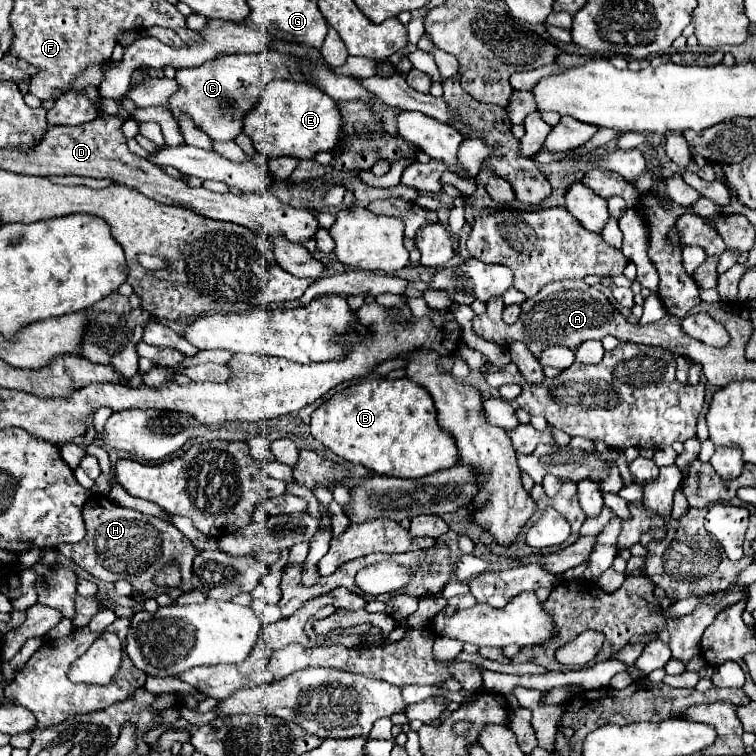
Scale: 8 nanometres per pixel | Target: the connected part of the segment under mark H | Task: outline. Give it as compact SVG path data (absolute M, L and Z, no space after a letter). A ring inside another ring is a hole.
M91 496L83 506L83 520L87 536L77 544L61 544L57 546L57 550L65 554L69 560L73 560L77 566L87 570L89 574L93 574L95 578L103 582L117 582L117 580L131 582L133 598L141 602L167 592L165 588L157 586L153 578L163 566L175 562L177 568L181 570L181 586L169 590L169 594L177 598L191 590L189 582L191 564L197 554L197 548L167 520L117 506L107 496Z

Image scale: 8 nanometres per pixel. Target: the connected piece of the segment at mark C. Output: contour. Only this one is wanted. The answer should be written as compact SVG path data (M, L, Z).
M273 50L259 54L231 54L219 56L215 60L205 62L197 68L177 70L179 90L169 98L167 108L175 120L187 116L199 130L209 134L217 142L235 140L237 134L243 132L245 116L257 106L261 100L261 92L271 80L305 80L299 72L299 62L295 56L279 54Z

